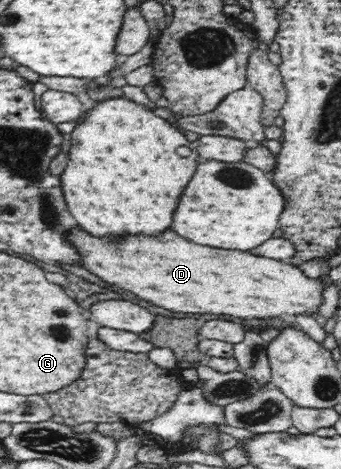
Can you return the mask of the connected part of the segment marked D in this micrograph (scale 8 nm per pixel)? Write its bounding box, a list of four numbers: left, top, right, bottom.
[71,230,325,321]

